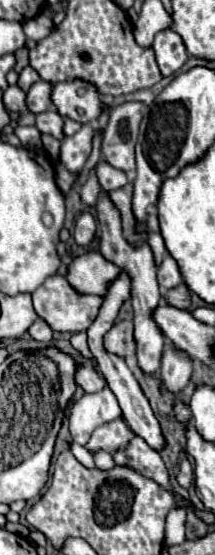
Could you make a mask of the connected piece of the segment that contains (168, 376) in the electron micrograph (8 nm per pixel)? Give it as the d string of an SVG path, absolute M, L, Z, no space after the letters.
M166 341L160 367L160 381L164 389L178 393L188 385L190 375L192 375L192 361L186 355L180 355L180 351L174 345L168 345Z

